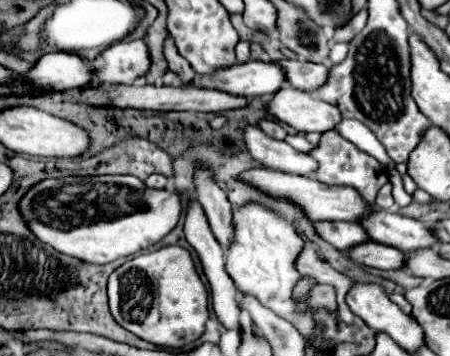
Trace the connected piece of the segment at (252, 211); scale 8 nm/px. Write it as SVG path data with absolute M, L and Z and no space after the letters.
M249 202L233 210L233 234L235 238L225 256L225 270L233 278L239 292L255 296L277 316L289 320L301 332L301 336L323 338L325 332L317 330L313 314L307 314L307 318L291 318L291 310L295 310L291 286L295 286L295 282L299 280L295 260L305 248L305 242L299 238L291 222L271 208L265 208L257 202Z

